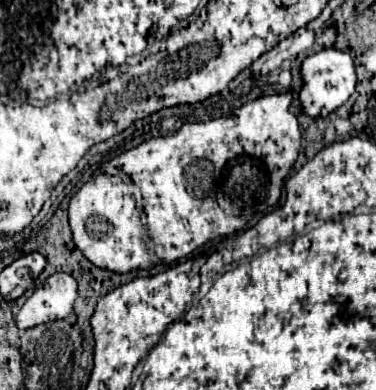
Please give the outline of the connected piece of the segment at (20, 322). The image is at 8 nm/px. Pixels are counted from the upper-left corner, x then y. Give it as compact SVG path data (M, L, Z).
M68 273L50 275L34 293L26 299L22 309L16 315L18 329L30 329L48 321L64 319L78 297L76 279Z

